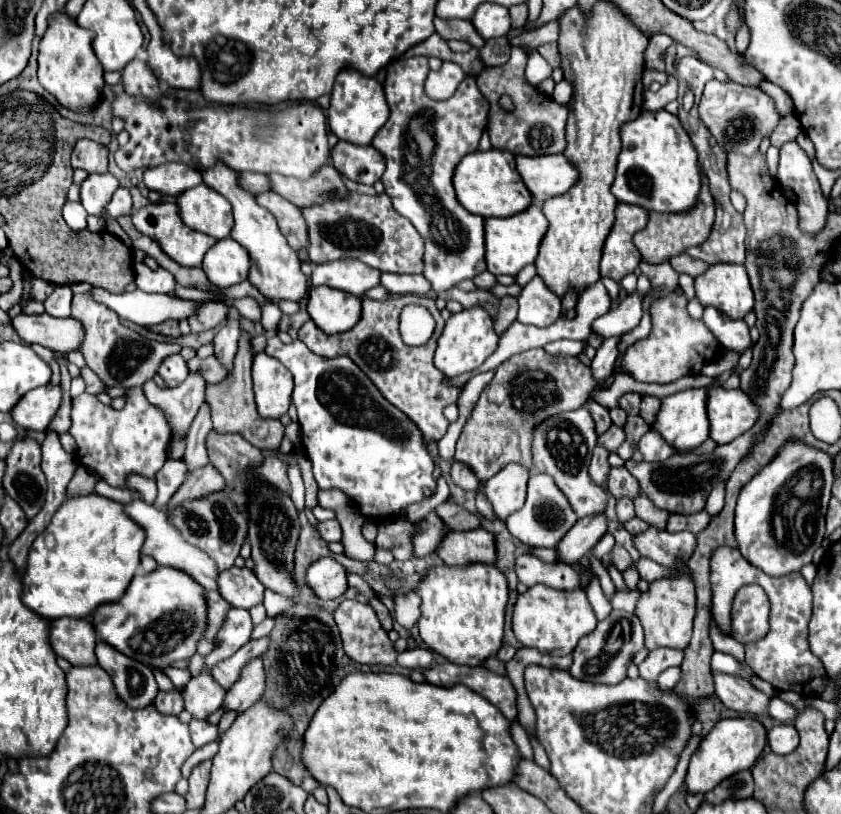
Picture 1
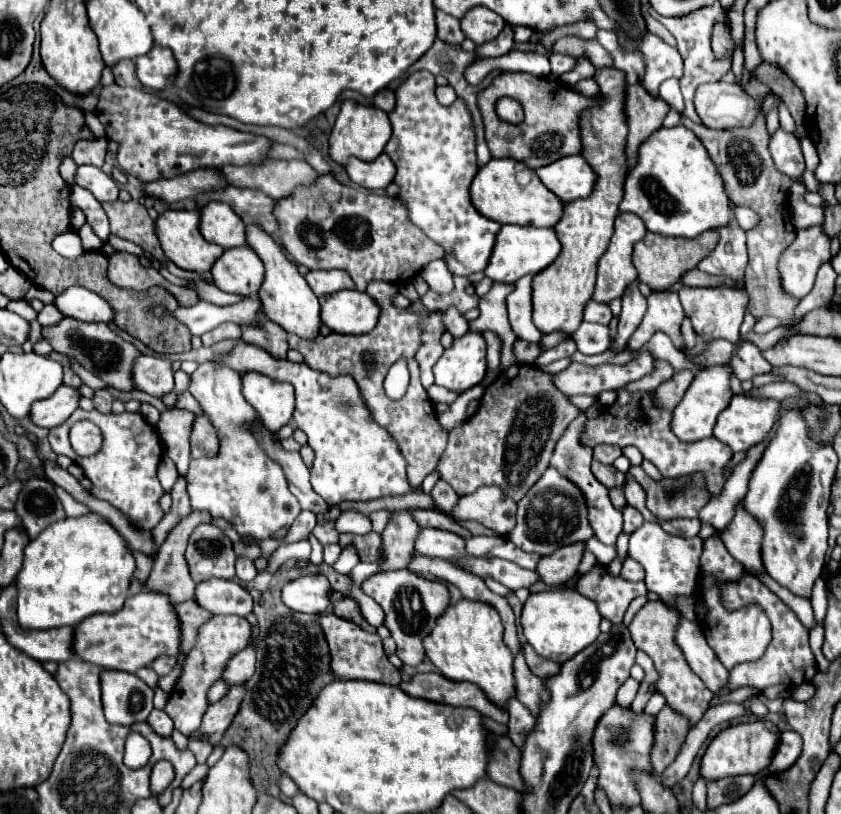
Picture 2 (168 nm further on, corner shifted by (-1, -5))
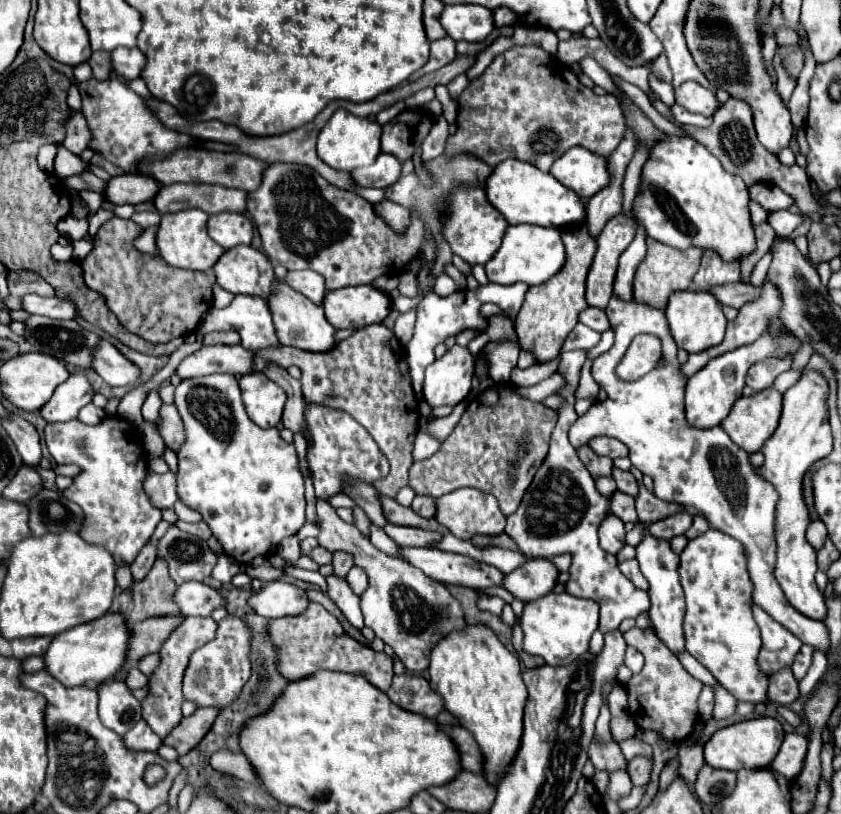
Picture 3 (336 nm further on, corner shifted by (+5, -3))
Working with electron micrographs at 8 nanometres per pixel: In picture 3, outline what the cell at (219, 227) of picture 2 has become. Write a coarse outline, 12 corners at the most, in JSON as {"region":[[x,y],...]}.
{"region":[[243,213],[209,217],[209,237],[223,249],[249,245],[253,225]]}

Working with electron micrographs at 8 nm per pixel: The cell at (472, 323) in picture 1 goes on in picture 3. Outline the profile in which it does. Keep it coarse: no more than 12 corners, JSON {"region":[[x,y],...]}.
{"region":[[453,345],[425,371],[431,407],[459,405],[475,359]]}

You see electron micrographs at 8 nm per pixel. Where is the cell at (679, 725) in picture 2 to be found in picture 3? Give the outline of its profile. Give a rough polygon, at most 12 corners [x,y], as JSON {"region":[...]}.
{"region":[[635,757],[627,765],[633,785],[647,785],[651,759]]}

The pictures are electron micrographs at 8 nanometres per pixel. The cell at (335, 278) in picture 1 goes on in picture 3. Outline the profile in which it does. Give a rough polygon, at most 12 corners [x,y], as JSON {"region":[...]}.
{"region":[[289,271],[283,279],[315,305],[325,297],[325,281],[313,271]]}

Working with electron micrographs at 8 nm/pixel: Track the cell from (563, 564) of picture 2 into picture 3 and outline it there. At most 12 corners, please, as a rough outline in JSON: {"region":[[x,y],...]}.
{"region":[[535,559],[505,575],[501,587],[521,603],[551,593],[559,573]]}

